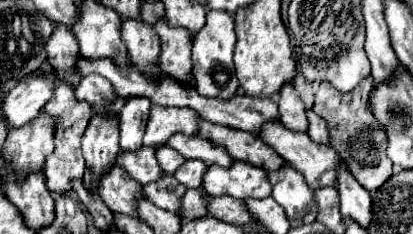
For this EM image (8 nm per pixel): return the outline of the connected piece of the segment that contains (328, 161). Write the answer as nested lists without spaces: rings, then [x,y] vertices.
[[[266,121],[262,125],[258,137],[264,139],[264,143],[268,147],[272,147],[290,167],[294,167],[296,171],[300,171],[304,175],[304,179],[306,179],[306,183],[308,183],[310,189],[320,189],[320,187],[334,185],[334,169],[340,163],[340,157],[334,151],[330,151],[330,147],[314,143],[308,137],[308,133],[286,129],[280,121]]]

